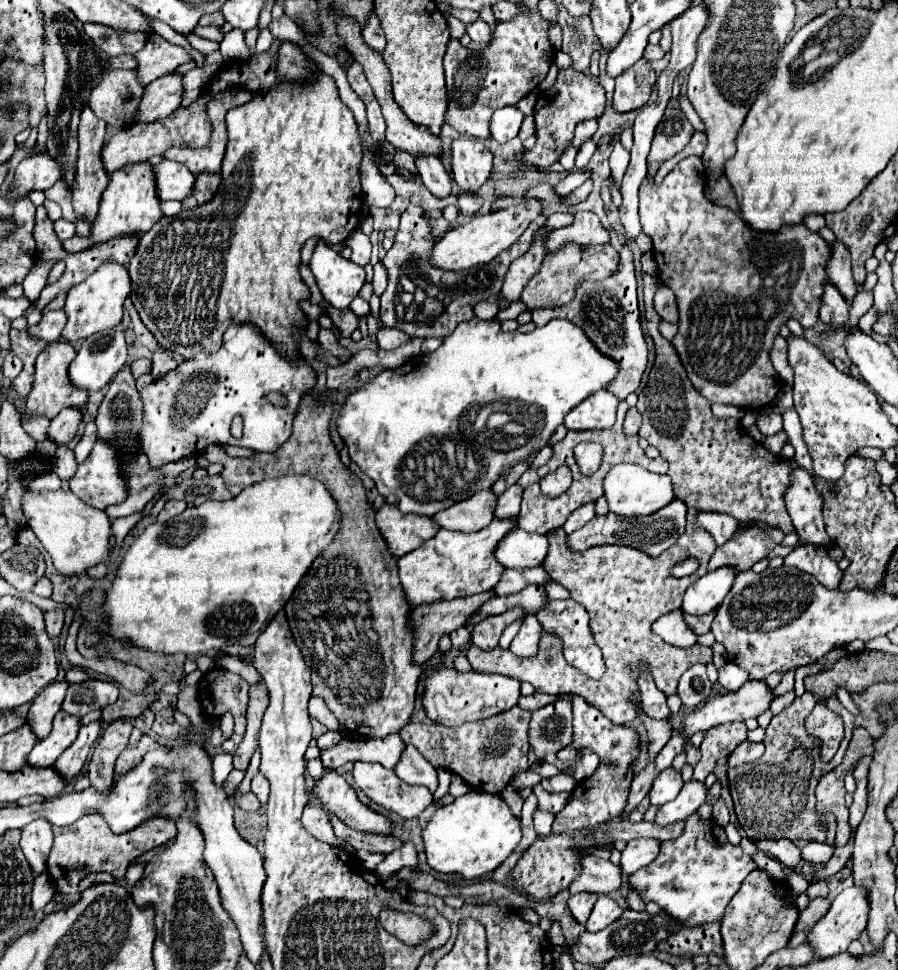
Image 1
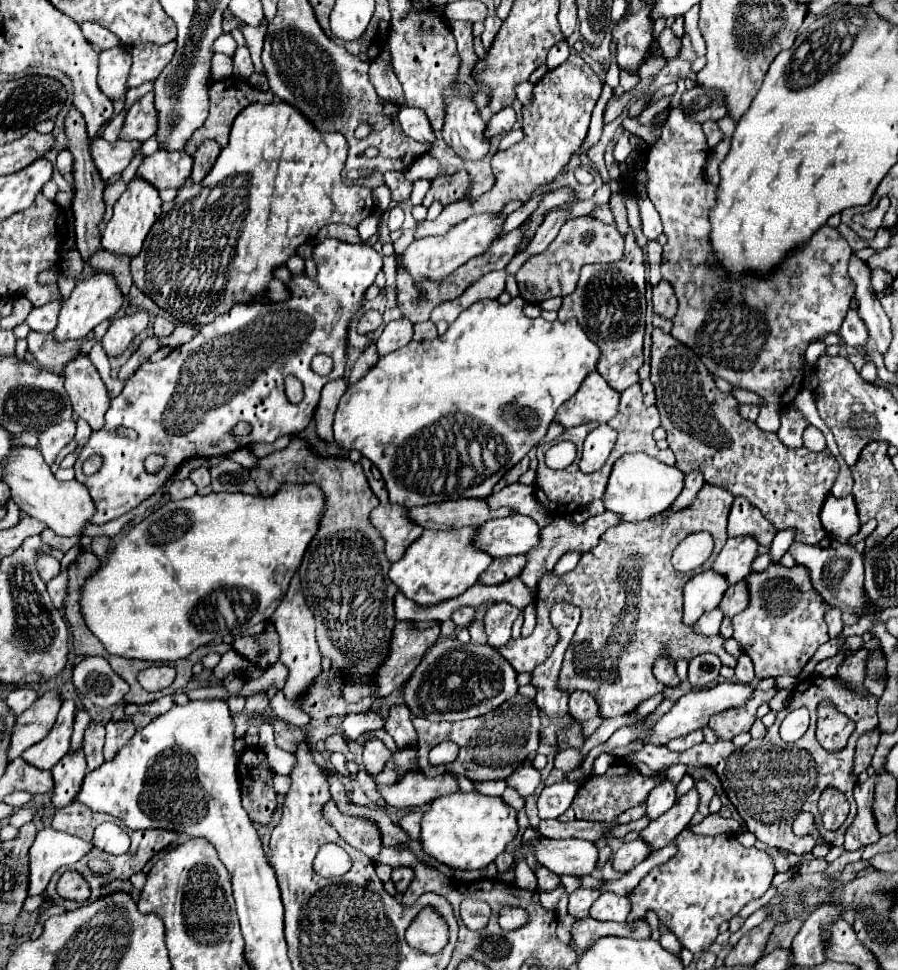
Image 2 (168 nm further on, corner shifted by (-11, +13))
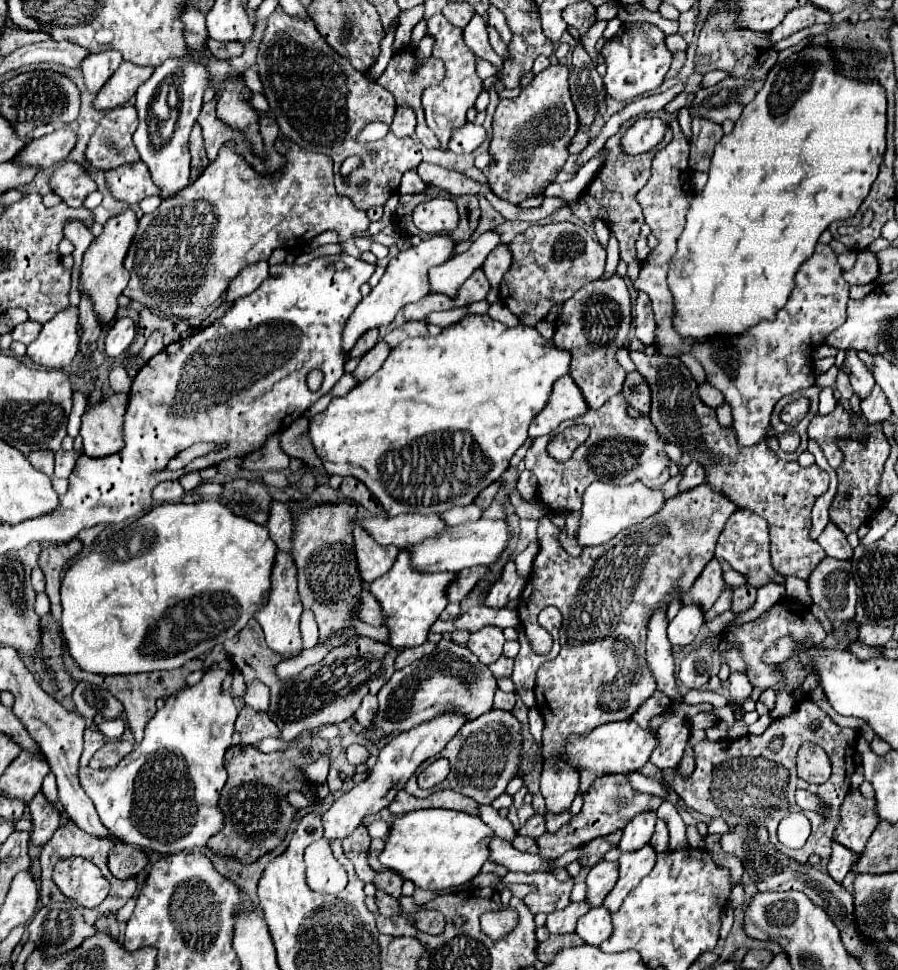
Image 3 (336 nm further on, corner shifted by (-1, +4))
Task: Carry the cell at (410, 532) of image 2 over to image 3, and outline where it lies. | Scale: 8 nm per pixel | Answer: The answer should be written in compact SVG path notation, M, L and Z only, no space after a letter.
M360 526L354 528L354 542L356 542L356 556L358 556L362 578L368 582L374 582L376 578L380 578L394 564L400 552L400 548L394 548L394 546L380 546Z

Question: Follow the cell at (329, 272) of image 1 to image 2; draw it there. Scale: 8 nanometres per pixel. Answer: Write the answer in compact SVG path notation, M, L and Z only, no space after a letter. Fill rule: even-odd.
M324 239L314 245L312 259L317 265L316 279L310 279L306 273L292 275L292 281L286 283L286 289L290 291L288 301L238 303L228 313L220 315L220 319L214 319L212 323L204 325L190 343L172 349L170 355L166 355L162 361L144 363L132 375L132 379L128 379L122 393L116 399L112 399L112 405L106 411L106 427L92 433L90 441L80 449L78 459L74 463L76 479L88 489L96 505L96 513L92 515L90 523L104 525L136 509L142 501L146 501L162 485L166 485L166 481L170 481L178 471L178 467L188 459L222 457L250 443L274 443L282 435L296 435L298 431L306 429L320 401L322 387L328 381L344 377L346 359L348 359L346 355L348 327L354 315L364 307L366 289L374 283L376 273L382 269L382 257L370 245L344 243L338 239ZM318 354L328 355L334 361L334 369L326 377L320 377L310 369L312 357ZM288 375L294 375L304 383L304 399L298 405L292 405L286 399L284 379ZM238 421L248 421L252 425L252 433L246 437L228 435L228 431ZM120 427L136 431L136 437L130 439L118 433ZM152 453L164 455L168 459L166 467L156 475L148 475L144 471L144 459ZM92 455L102 457L102 467L92 475L84 475L82 463Z

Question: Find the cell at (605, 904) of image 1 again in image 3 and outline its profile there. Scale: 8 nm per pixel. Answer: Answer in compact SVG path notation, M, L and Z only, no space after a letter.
M596 906L596 908L590 908L584 916L580 916L576 934L582 936L586 944L600 946L612 934L612 920L610 920L608 908Z

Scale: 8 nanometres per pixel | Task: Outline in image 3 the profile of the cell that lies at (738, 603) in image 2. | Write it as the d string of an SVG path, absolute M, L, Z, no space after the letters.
M754 586L732 588L732 606L730 606L730 610L734 614L740 614L740 612L752 608L754 602L756 602L756 588Z

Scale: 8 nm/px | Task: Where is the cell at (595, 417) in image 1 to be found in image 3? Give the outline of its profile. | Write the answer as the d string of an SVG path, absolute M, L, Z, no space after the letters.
M570 376L558 378L558 384L554 384L554 396L550 396L550 404L532 420L530 424L530 436L546 436L552 434L564 420L584 416L590 410L584 394L576 386L576 382Z

